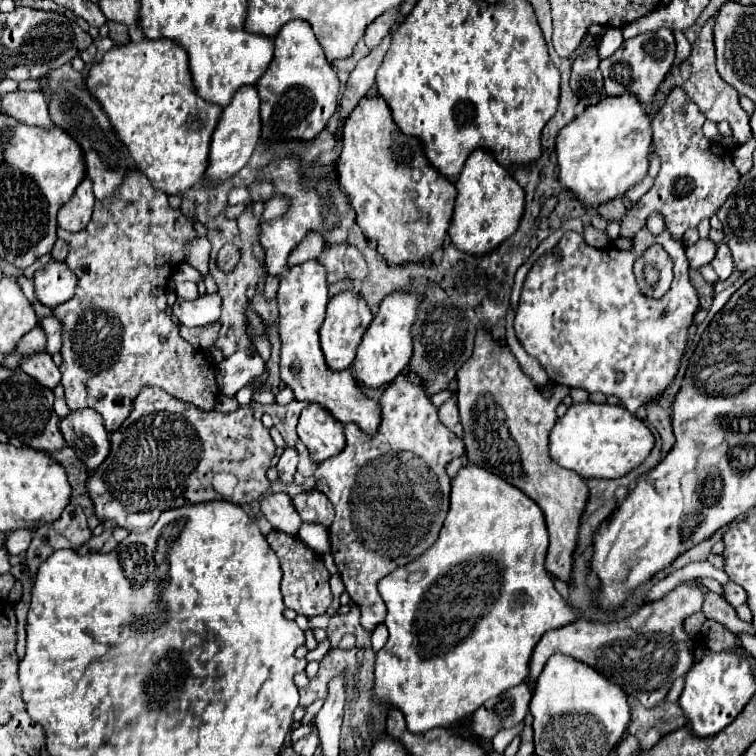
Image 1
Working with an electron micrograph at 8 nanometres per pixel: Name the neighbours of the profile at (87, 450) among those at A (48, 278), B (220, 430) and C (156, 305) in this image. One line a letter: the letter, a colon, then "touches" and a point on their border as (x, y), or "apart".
A: apart
B: touches (107, 455)
C: touches (98, 413)

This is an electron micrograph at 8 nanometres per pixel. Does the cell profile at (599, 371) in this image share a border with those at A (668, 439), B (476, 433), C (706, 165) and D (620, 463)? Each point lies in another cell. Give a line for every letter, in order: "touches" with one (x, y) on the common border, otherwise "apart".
A: touches (651, 402)
B: touches (564, 385)
C: touches (672, 234)
D: touches (626, 408)

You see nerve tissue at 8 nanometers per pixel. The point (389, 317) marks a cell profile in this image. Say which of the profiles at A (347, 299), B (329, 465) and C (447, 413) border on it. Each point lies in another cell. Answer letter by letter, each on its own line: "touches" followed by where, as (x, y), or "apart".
A: touches (361, 340)
B: touches (396, 377)
C: apart

